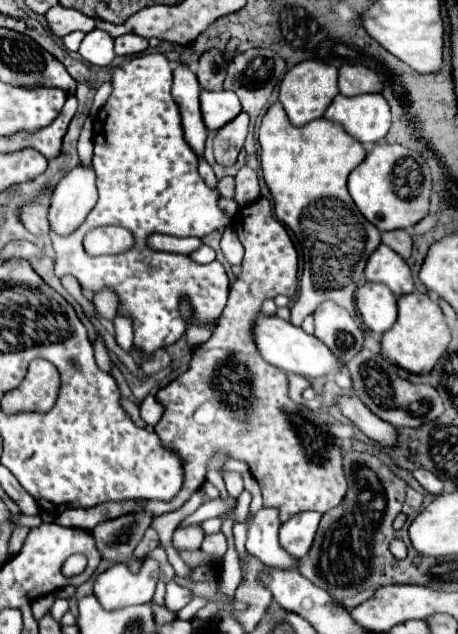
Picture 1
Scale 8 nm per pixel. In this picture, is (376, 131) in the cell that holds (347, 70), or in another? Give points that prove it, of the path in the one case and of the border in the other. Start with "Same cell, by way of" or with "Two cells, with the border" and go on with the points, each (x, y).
Two cells, with the border (339, 94), (345, 96), (356, 96), (372, 93), (383, 94)

